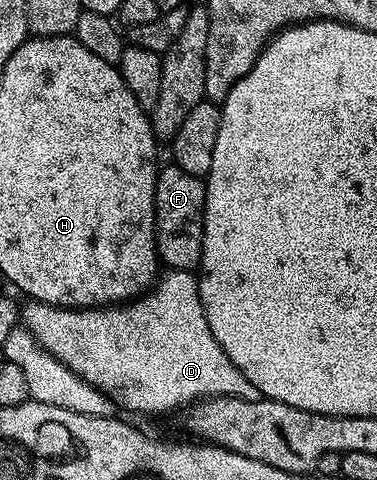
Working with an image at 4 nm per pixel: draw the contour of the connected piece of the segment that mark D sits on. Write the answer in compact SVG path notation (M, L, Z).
M167 271L165 274L159 275L152 291L145 298L135 298L129 302L119 303L117 306L106 306L106 316L82 316L82 320L86 320L86 332L94 332L94 336L98 336L98 332L106 332L106 336L110 336L110 332L118 332L118 356L82 356L82 372L86 372L87 383L105 393L107 399L117 405L119 409L127 408L130 412L170 412L173 408L183 407L182 409L185 409L199 400L212 396L235 396L241 400L263 399L260 390L256 390L256 386L252 386L252 382L248 382L248 378L244 378L244 374L240 374L240 370L236 370L236 366L232 366L232 358L228 358L228 354L224 354L224 350L220 350L216 338L212 338L212 326L208 326L208 318L204 314L204 306L200 302L198 277L193 271Z

